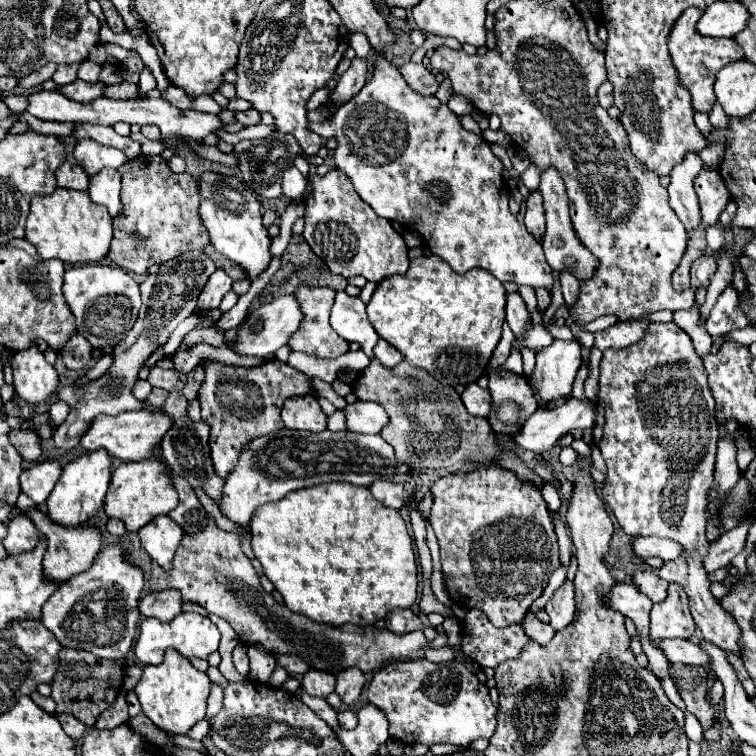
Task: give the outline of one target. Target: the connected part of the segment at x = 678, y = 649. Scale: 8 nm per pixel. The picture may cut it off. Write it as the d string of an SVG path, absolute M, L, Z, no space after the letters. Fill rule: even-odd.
M670 638L670 640L658 640L656 644L658 650L672 662L672 664L696 664L708 668L708 656L704 650L700 650L698 644L692 640L680 640L680 638Z

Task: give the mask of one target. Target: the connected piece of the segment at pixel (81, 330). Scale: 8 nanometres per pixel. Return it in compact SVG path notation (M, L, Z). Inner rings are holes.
M84 264L72 266L64 274L62 286L64 298L70 310L76 316L78 334L82 334L94 348L116 346L126 332L134 326L140 310L140 290L134 282L132 274L124 272L118 266L102 266L102 264Z

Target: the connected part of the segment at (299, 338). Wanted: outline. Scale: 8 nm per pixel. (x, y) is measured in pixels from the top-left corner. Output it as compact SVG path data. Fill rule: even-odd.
M298 288L298 292L294 292L294 296L302 308L304 318L302 318L300 328L288 340L290 350L304 352L304 354L318 356L318 358L338 358L338 356L350 352L350 344L346 340L342 340L342 336L338 336L330 326L330 308L334 306L336 292L332 288Z

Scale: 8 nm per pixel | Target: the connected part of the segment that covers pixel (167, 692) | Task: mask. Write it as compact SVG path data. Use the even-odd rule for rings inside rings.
M168 650L164 662L158 666L144 666L144 674L136 684L136 694L142 704L142 712L162 730L172 734L186 734L198 720L206 718L206 700L210 696L212 682L206 672L192 666L190 660Z

